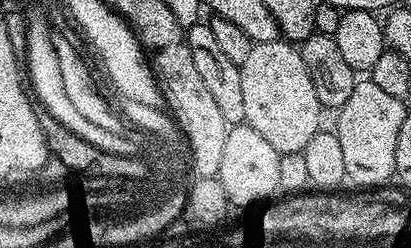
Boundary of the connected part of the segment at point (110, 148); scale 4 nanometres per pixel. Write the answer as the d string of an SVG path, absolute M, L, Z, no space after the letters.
M42 16L40 18L27 19L27 21L30 62L28 63L26 76L27 79L32 79L33 89L31 88L31 91L34 93L35 99L40 100L42 106L46 106L46 110L50 110L50 114L54 114L54 118L58 118L58 122L62 122L62 126L66 126L66 130L74 130L74 134L78 134L78 138L83 138L85 142L90 142L90 146L98 146L98 150L102 150L111 156L135 158L138 154L138 140L136 138L125 133L114 133L111 130L105 130L104 126L97 126L96 123L90 122L70 102L70 97L66 94L65 83L62 80L58 54L55 53L54 42L52 41L54 32L47 19Z

